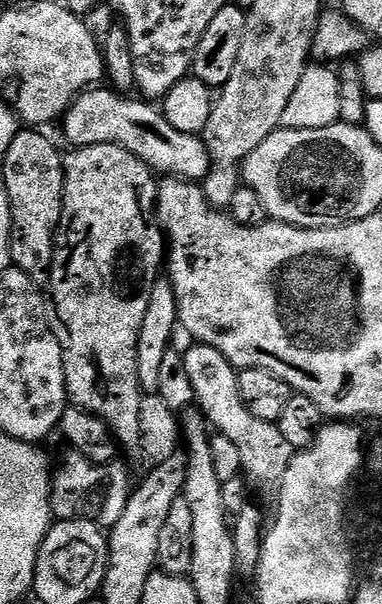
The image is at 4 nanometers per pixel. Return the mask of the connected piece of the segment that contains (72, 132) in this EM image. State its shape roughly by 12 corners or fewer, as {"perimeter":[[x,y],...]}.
{"perimeter":[[83,91],[60,126],[71,148],[118,143],[159,176],[202,181],[210,152],[146,101]]}

